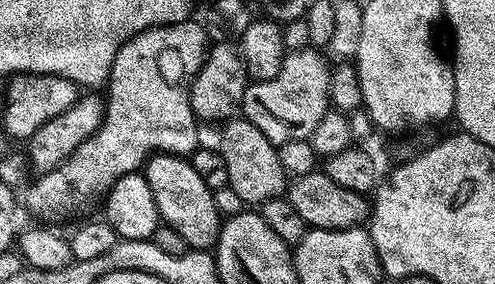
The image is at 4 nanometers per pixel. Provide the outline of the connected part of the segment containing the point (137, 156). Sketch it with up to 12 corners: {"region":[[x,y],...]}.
{"region":[[182,18],[133,34],[102,126],[23,189],[60,226],[149,156],[201,143],[192,83],[210,49]]}

